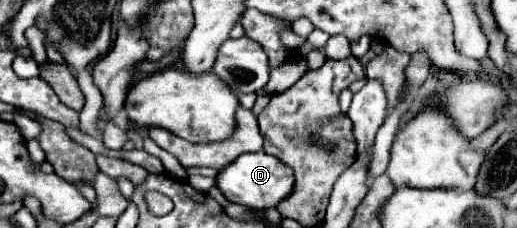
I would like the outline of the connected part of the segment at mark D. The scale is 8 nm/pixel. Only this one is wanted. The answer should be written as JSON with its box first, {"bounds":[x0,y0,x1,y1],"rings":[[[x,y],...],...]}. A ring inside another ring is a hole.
{"bounds":[216,151,294,211],"rings":[[[264,151],[244,153],[234,163],[224,167],[224,171],[218,173],[216,187],[232,203],[240,203],[254,211],[264,211],[264,209],[276,207],[280,199],[286,199],[294,191],[294,171],[286,167],[282,161],[278,161],[276,157],[266,155]]]}

